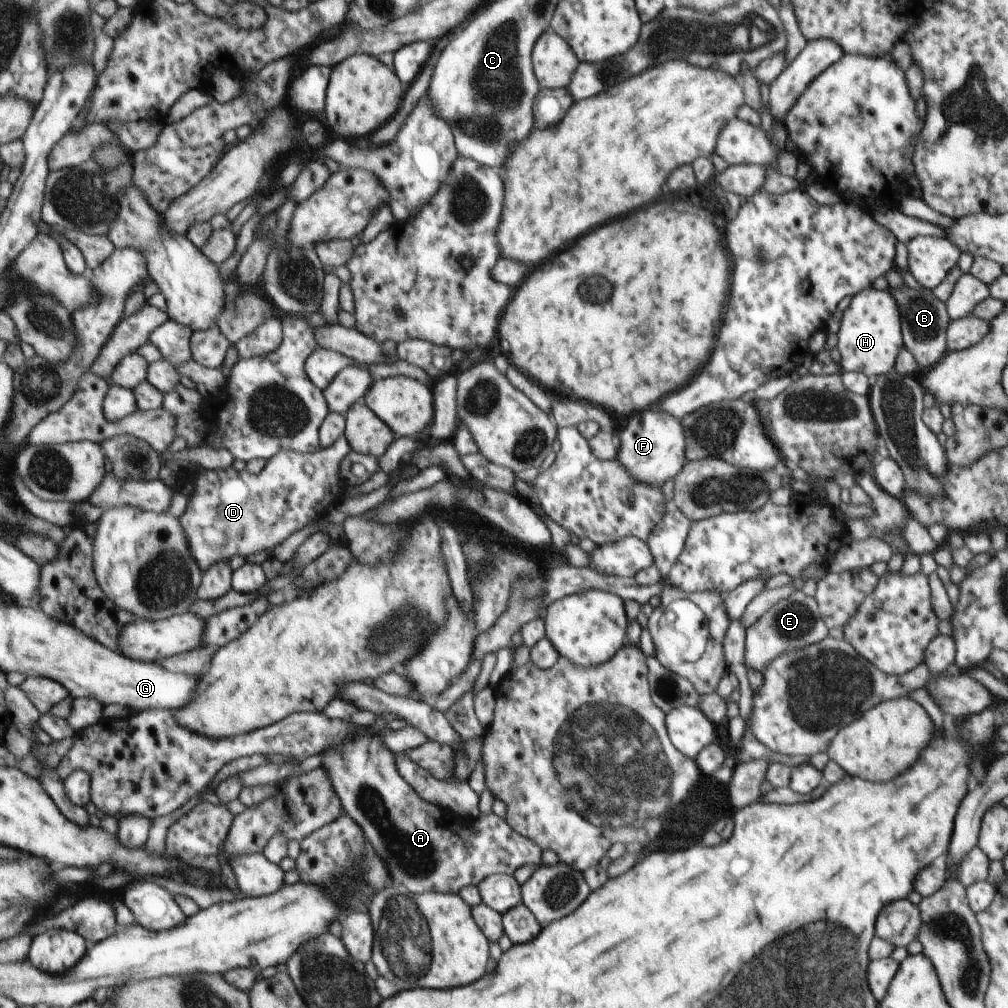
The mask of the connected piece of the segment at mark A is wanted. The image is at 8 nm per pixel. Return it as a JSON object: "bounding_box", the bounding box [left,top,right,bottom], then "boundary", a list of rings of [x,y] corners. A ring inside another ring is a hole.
{"bounding_box":[322,715,542,895],"boundary":[[[379,715],[373,725],[365,728],[370,728],[372,733],[365,733],[327,749],[322,754],[323,768],[328,772],[334,789],[342,800],[343,812],[347,812],[363,827],[369,848],[375,848],[379,854],[389,856],[387,862],[391,862],[389,866],[395,884],[409,888],[411,895],[413,892],[423,894],[427,891],[460,894],[462,888],[481,884],[485,877],[499,873],[512,875],[516,868],[524,864],[540,864],[542,850],[539,846],[492,812],[482,814],[478,819],[470,819],[421,798],[414,786],[400,773],[396,754],[383,738],[382,733],[389,728],[389,723]]]}

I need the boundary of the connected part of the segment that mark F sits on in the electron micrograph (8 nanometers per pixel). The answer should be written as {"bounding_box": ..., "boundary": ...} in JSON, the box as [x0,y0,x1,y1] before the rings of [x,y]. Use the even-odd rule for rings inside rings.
{"bounding_box":[615,408,686,486],"boundary":[[[661,408],[634,414],[627,420],[627,426],[617,433],[621,443],[615,460],[638,481],[661,486],[665,480],[672,479],[681,470],[683,458],[686,457],[683,456],[683,446],[686,446],[685,430],[680,420]]]}

